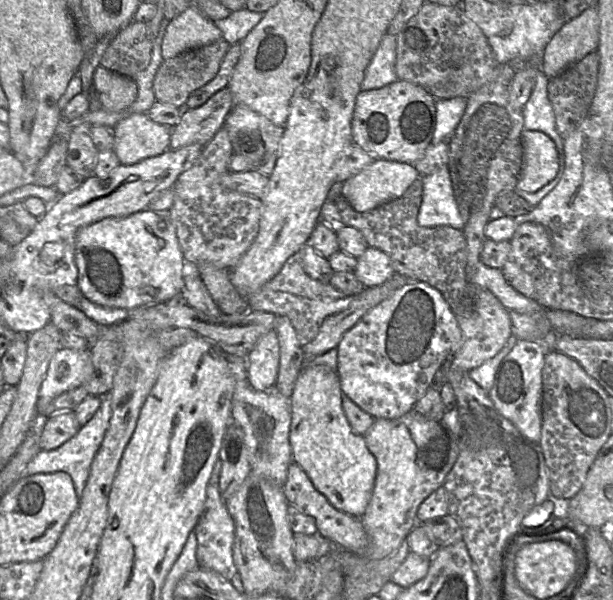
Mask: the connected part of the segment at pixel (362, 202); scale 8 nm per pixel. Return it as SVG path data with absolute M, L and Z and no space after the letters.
M376 159L343 182L342 195L356 211L365 212L401 197L418 177L420 174L414 164Z

